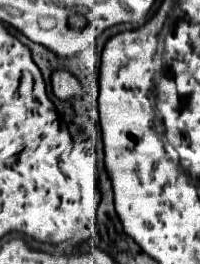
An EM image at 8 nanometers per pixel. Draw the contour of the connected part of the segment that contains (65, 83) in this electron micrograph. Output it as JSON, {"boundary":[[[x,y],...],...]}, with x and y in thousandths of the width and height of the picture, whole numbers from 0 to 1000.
{"boundary":[[[295,265],[295,273],[265,273],[255,333],[265,333],[275,371],[295,371],[295,379],[355,379],[355,371],[405,341],[405,318],[395,318],[395,303],[385,303],[375,288],[355,288],[345,273]]]}

